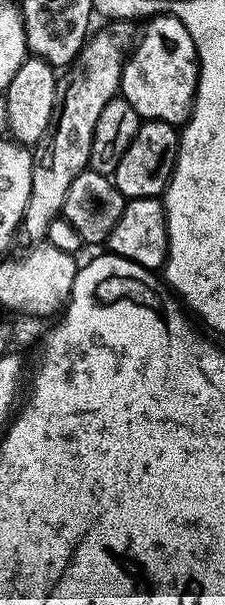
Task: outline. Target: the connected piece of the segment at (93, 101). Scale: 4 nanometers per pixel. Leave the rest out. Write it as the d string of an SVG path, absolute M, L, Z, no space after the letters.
M114 20L103 25L89 35L79 57L71 69L72 81L63 85L58 96L58 111L47 136L35 145L32 157L32 177L30 178L30 202L26 202L24 217L18 232L24 235L25 245L31 246L47 241L47 230L64 210L66 194L70 182L88 168L90 142L94 138L94 126L106 102L110 102L120 91L120 79L124 61L134 43L134 28L131 20Z

